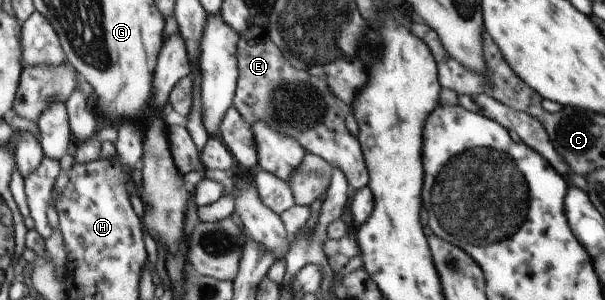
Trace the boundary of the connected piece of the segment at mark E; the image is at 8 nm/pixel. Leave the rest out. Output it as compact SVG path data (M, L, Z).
M250 25L241 34L237 72L233 107L246 124L252 126L256 121L263 121L268 127L273 126L274 130L296 139L307 152L323 158L333 168L339 168L351 188L359 191L367 186L370 174L363 162L363 150L346 128L349 106L343 102L335 104L335 96L321 78L293 68L270 40L267 30Z

